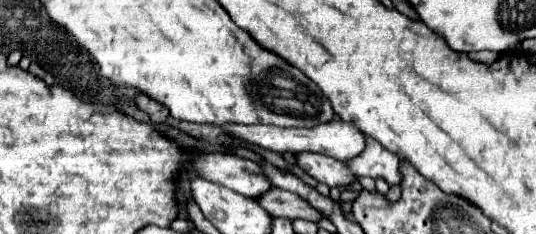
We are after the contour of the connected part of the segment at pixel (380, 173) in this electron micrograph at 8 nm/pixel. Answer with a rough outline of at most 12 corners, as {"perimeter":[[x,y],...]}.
{"perimeter":[[374,138],[360,158],[346,162],[356,176],[402,184],[400,160]]}

